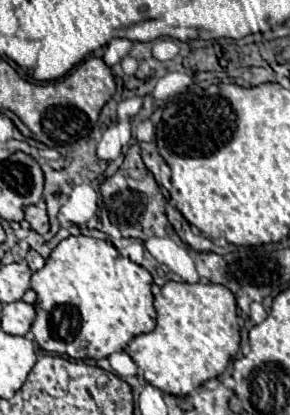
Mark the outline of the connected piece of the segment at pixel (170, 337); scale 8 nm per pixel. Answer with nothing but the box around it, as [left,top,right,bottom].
[126,282,240,396]

